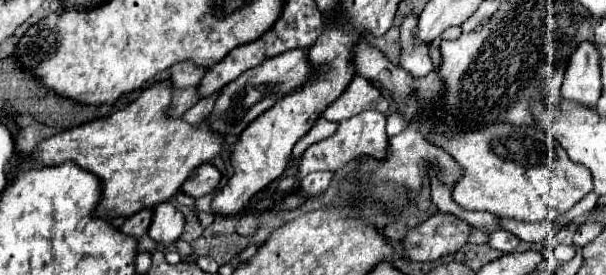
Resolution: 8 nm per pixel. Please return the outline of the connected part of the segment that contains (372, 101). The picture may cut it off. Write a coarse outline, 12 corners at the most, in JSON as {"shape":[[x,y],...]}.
{"shape":[[354,76],[324,110],[342,122],[364,110],[386,114],[388,100],[372,82]]}

